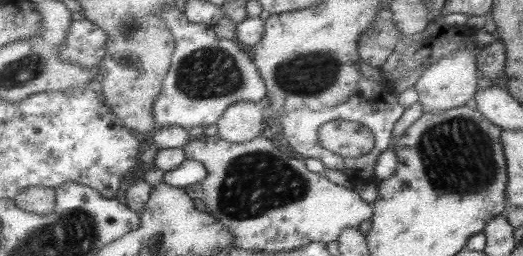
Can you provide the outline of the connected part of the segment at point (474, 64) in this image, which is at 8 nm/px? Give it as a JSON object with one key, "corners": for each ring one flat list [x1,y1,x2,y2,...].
{"corners":[[458,50,455,54,440,59,436,64,432,64,430,68,421,73,414,84,420,96,418,103,423,107,423,113,466,106,479,91,481,79,478,55,471,51]]}

